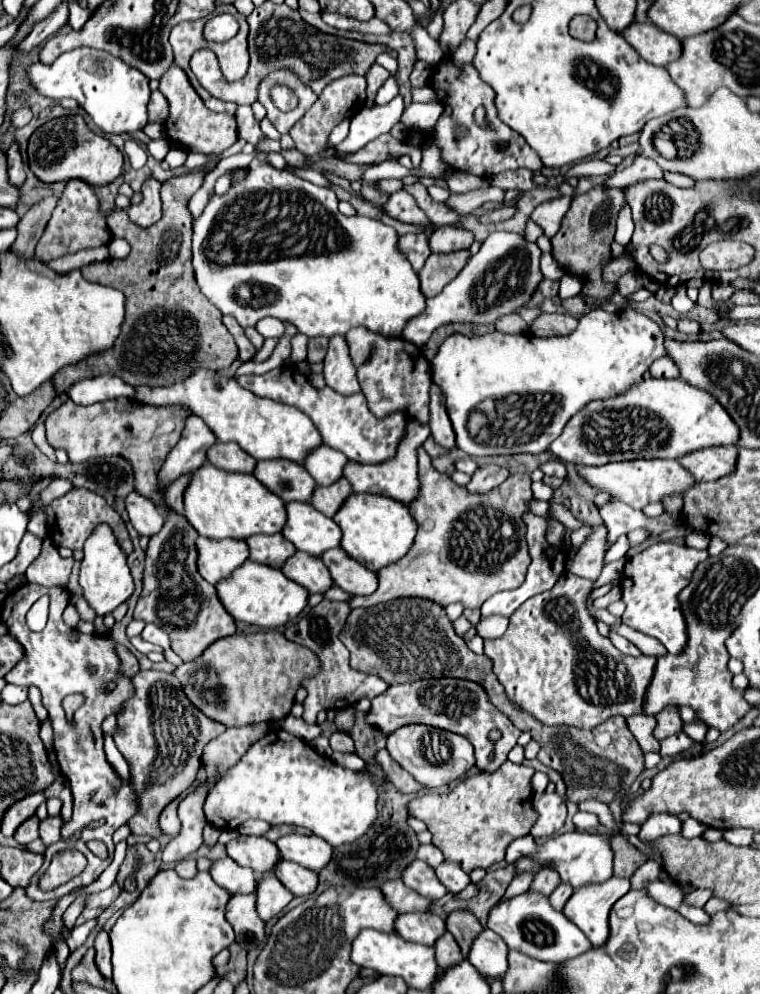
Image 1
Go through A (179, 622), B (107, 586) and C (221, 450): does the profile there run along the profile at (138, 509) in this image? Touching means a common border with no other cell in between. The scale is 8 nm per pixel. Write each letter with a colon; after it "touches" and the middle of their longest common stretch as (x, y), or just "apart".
A: touches (161, 527)
B: apart
C: apart

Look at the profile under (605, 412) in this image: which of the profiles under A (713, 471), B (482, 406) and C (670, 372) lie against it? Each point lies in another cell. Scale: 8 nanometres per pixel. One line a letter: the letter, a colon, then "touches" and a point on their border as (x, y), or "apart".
A: touches (707, 448)
B: touches (590, 402)
C: touches (661, 378)

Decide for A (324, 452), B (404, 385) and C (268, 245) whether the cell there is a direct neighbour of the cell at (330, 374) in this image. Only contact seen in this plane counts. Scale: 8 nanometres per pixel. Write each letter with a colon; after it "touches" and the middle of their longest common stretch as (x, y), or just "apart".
A: apart
B: touches (353, 363)
C: touches (336, 335)

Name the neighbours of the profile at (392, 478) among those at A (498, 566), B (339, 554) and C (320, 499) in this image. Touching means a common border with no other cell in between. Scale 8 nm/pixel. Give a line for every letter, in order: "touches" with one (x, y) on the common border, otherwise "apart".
A: touches (418, 474)
B: apart
C: touches (349, 483)

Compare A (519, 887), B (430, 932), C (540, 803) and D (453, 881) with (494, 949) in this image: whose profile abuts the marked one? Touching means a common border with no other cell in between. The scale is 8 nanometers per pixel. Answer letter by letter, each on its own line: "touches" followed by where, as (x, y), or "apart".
A: apart
B: apart
C: apart
D: apart

